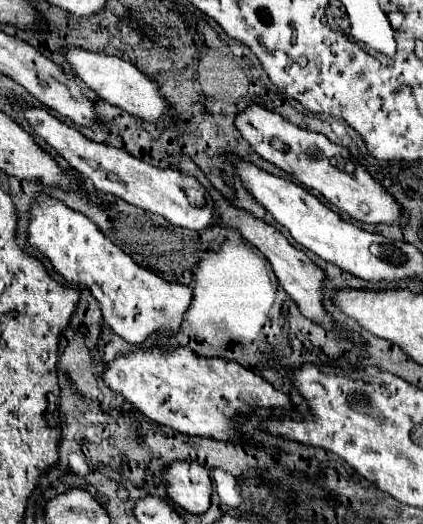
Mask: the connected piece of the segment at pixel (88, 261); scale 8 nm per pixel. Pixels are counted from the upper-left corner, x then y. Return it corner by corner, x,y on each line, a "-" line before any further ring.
42,195
32,209
28,243
46,255
68,283
86,285
98,299
106,325
128,343
144,343
154,331
178,333
182,315
192,301
192,289
140,267
82,213

